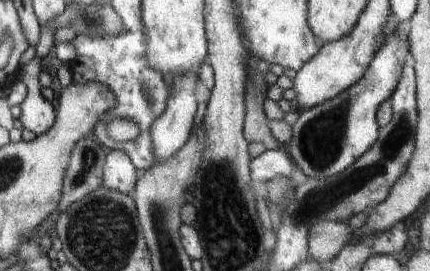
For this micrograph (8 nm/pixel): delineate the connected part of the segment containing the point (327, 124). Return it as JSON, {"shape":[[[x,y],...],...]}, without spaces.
{"shape":[[[407,33],[389,37],[387,43],[381,45],[376,59],[357,84],[321,105],[298,110],[297,121],[292,125],[291,141],[286,146],[290,158],[303,177],[335,177],[373,147],[379,135],[377,113],[384,101],[389,100],[397,89],[405,57],[409,55]]]}

